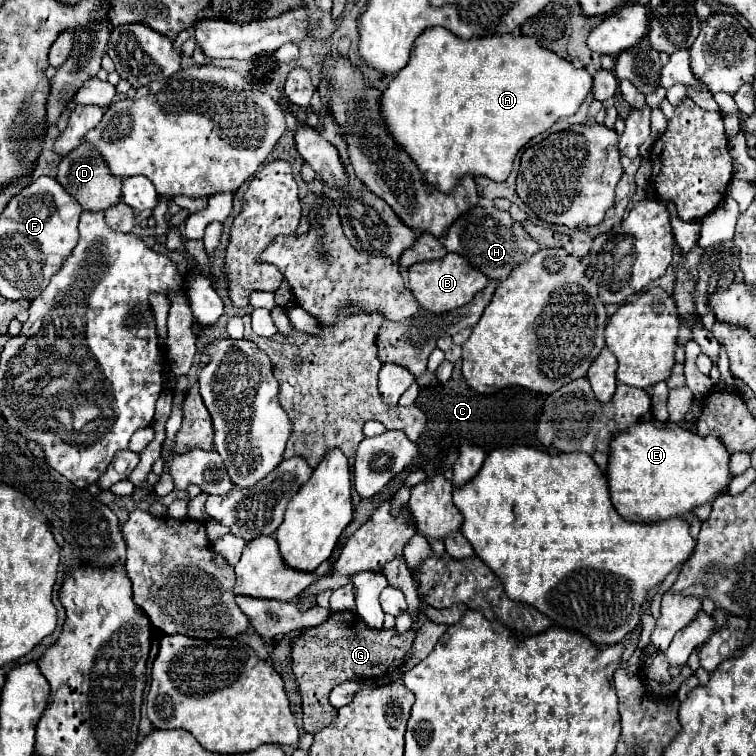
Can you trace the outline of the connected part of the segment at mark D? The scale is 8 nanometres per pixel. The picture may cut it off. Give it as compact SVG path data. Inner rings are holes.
M81 143L77 149L73 149L71 153L67 153L63 157L61 165L59 165L57 181L63 185L63 189L69 195L73 195L79 201L79 205L85 211L105 211L105 209L109 209L111 205L115 205L121 199L121 181L123 179L115 177L107 169L107 165L105 165L99 149L95 149L93 145Z

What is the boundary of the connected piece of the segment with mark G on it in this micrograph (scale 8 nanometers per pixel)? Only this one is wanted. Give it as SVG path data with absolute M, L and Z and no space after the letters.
M351 611L333 613L323 625L305 629L291 645L293 675L303 697L303 729L309 733L319 733L337 717L335 707L329 703L329 693L335 685L351 679L379 679L385 673L397 671L409 653L413 639L413 629L401 635L397 635L393 629L375 631L369 629L363 619Z

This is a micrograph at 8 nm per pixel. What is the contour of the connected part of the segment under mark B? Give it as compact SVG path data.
M447 253L439 261L421 261L409 267L411 293L415 295L417 303L431 313L445 313L463 307L475 297L475 293L479 293L487 285L487 281L489 279L483 273L479 273L479 269L475 269L469 261L465 261L465 257L457 253Z

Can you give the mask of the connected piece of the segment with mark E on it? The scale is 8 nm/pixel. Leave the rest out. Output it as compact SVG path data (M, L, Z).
M639 421L639 425L631 425L627 433L615 433L615 437L611 439L609 465L605 471L611 503L617 513L627 521L655 523L659 519L679 517L701 503L713 501L719 493L727 489L729 481L733 479L729 473L729 457L731 455L717 437L699 437L671 423Z

